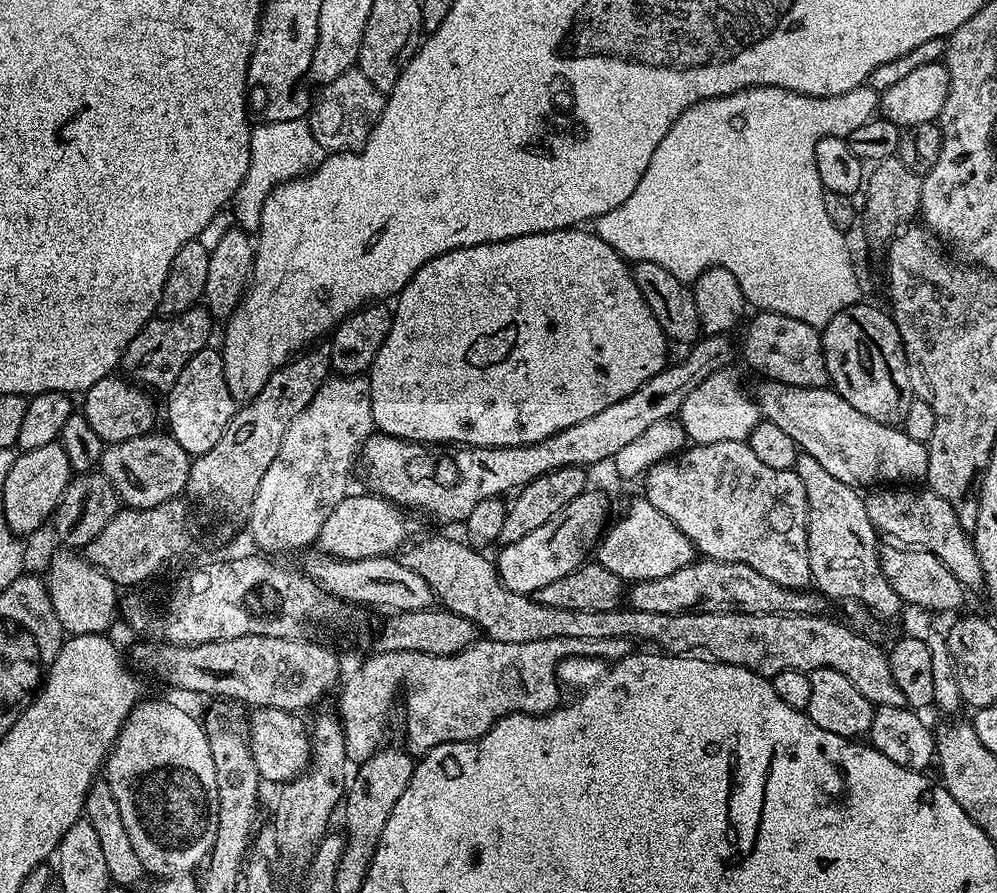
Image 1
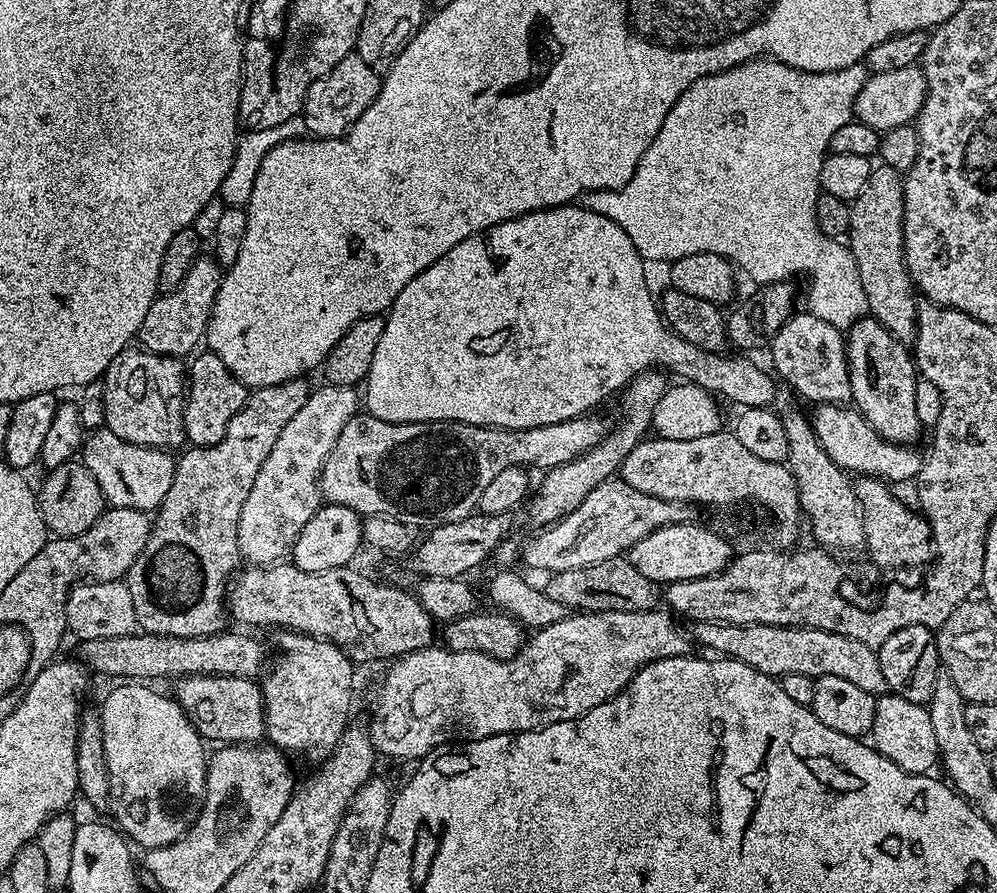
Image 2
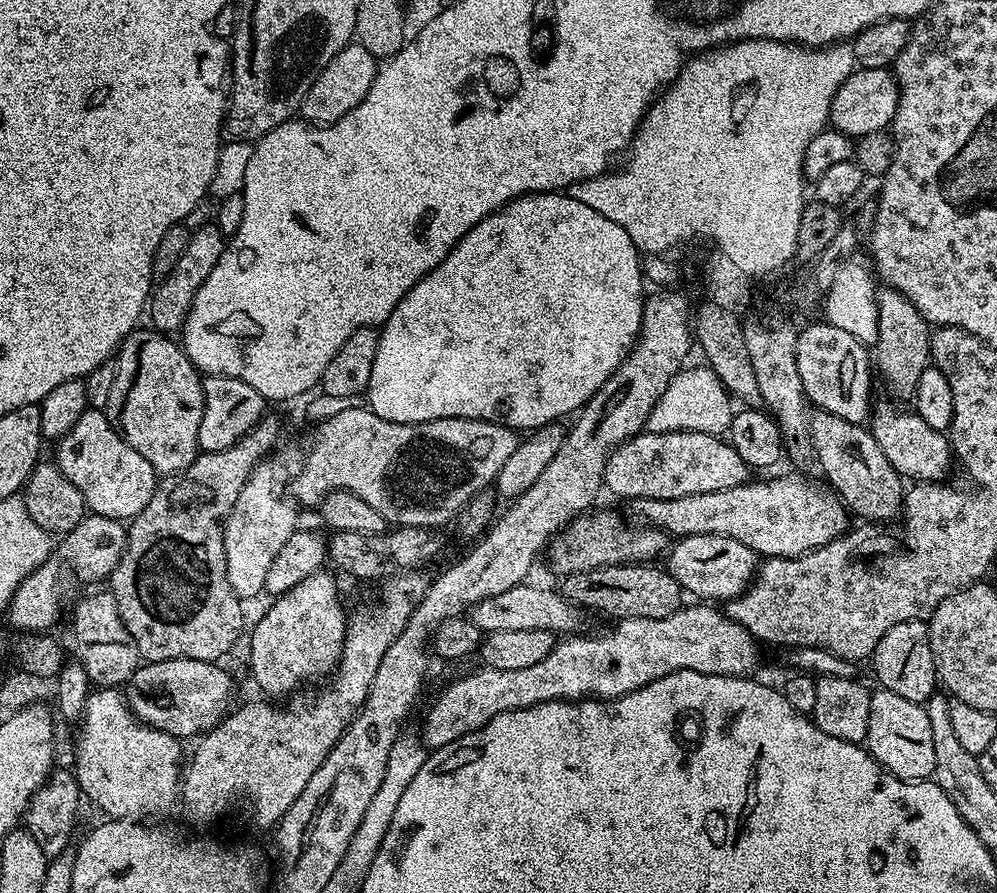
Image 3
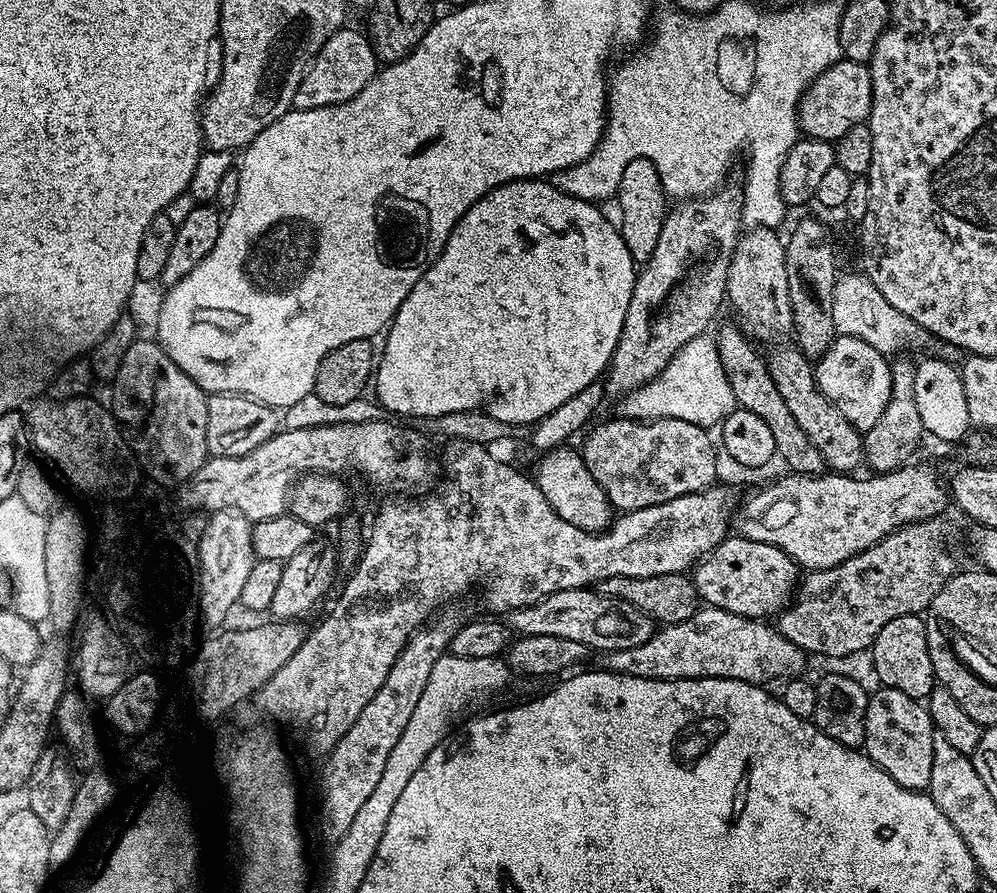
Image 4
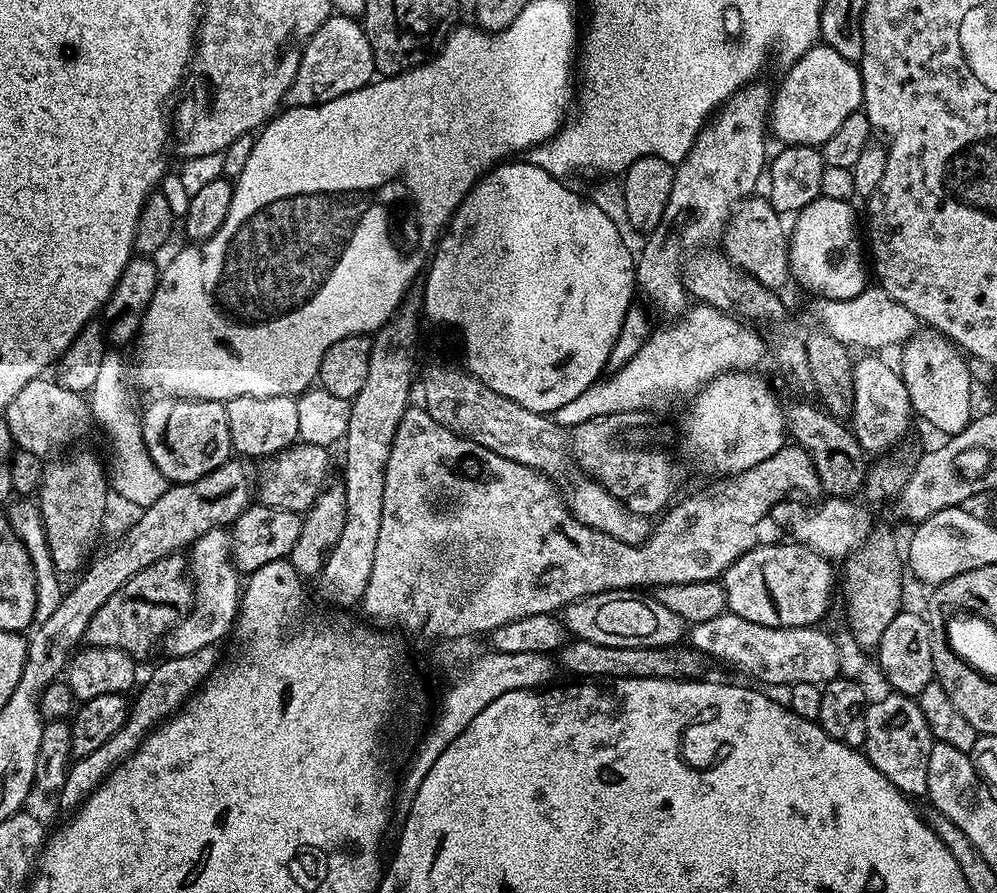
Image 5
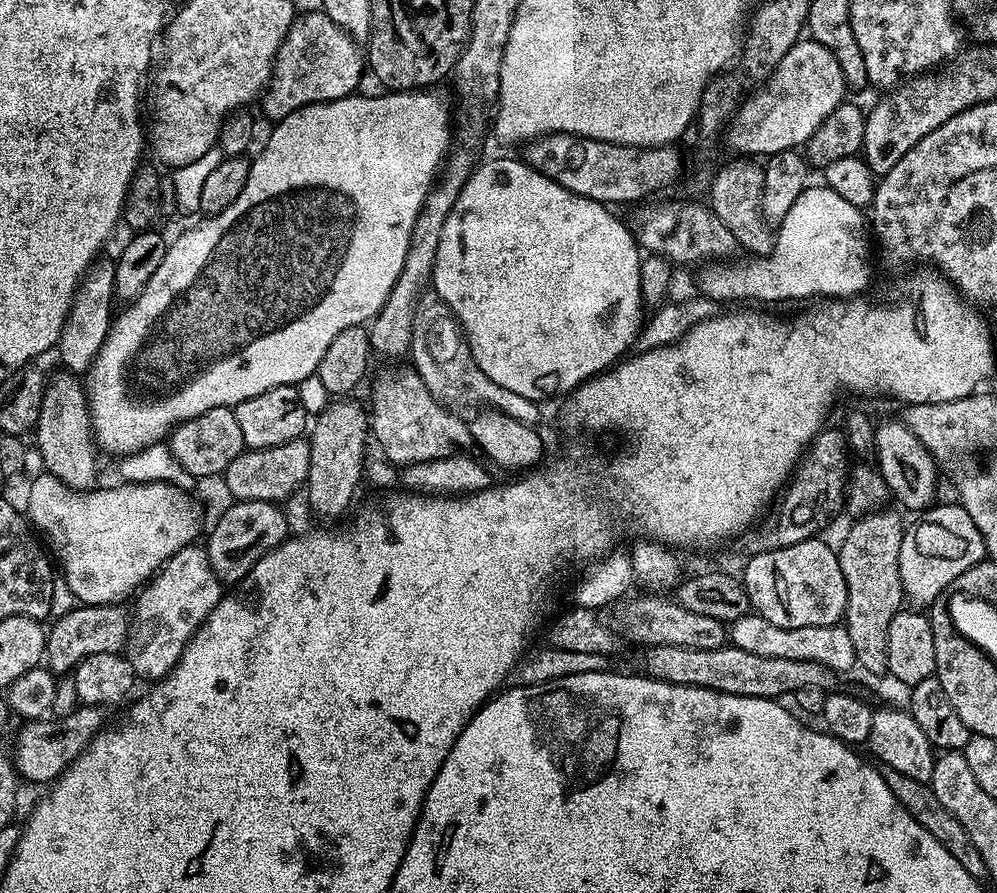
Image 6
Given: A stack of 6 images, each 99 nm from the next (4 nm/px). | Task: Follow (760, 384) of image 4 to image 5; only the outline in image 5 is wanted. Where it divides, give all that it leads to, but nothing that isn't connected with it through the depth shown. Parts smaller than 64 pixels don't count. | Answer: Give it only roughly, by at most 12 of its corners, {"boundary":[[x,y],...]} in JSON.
{"boundary":[[816,406],[786,412],[829,497],[865,487],[870,460],[847,423]]}

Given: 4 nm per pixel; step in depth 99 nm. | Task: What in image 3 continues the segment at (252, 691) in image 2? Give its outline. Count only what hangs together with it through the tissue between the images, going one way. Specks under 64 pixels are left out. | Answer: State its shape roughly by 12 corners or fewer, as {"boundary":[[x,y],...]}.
{"boundary":[[194,658],[141,663],[126,685],[143,724],[199,738],[232,680]]}

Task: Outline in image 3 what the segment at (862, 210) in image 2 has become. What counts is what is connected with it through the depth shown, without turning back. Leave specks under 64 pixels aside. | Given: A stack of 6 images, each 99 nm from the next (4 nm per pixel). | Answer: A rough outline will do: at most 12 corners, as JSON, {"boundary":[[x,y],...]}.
{"boundary":[[877,287],[874,364],[911,401],[930,367],[928,321]]}

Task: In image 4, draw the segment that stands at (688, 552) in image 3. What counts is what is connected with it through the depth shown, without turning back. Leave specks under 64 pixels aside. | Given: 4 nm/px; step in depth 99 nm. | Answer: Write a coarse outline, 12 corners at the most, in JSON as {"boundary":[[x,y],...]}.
{"boundary":[[729,535],[695,565],[705,605],[772,618],[798,565],[776,545]]}

